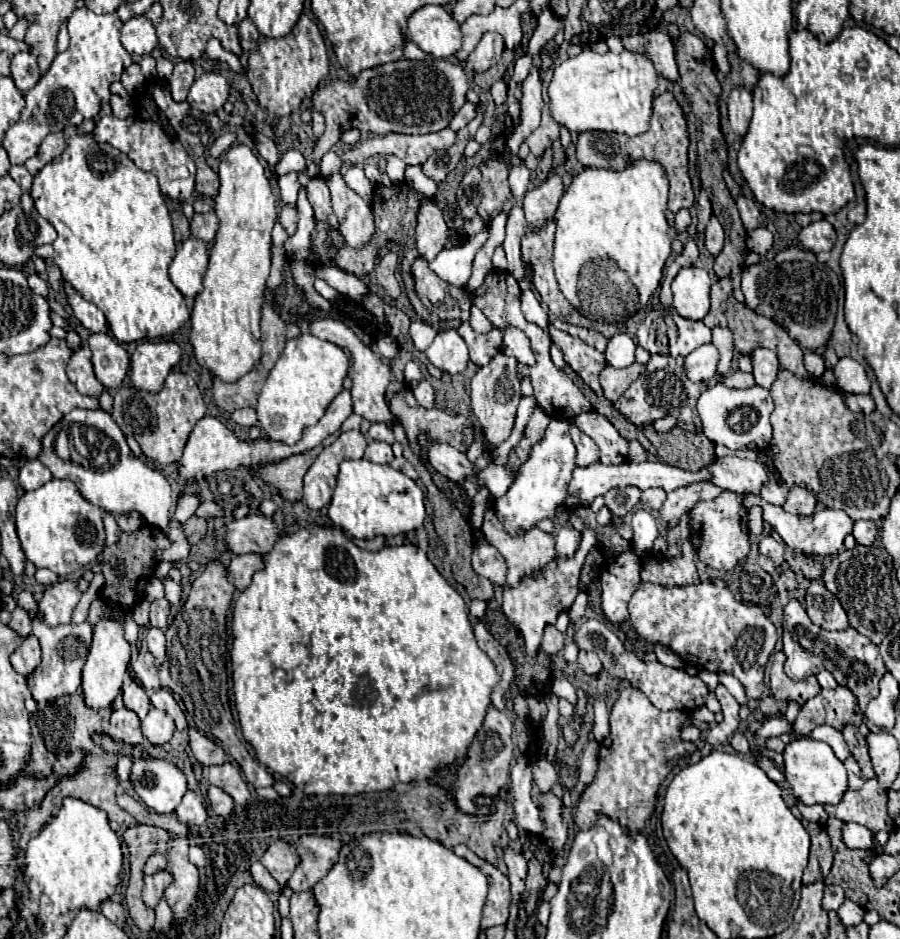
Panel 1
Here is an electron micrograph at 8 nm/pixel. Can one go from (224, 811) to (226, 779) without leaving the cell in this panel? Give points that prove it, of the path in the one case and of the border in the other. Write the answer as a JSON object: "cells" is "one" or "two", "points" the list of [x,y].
{"cells":"two","points":[[210,785],[222,788],[222,790],[224,790],[226,794],[229,794],[232,797],[232,800],[234,800],[236,806]]}

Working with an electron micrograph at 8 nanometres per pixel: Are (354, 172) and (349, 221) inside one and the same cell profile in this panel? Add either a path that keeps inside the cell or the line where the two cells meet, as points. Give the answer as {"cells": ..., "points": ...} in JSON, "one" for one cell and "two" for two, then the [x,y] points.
{"cells":"two","points":[[342,176],[348,188],[356,191],[360,198],[363,198],[371,205]]}

